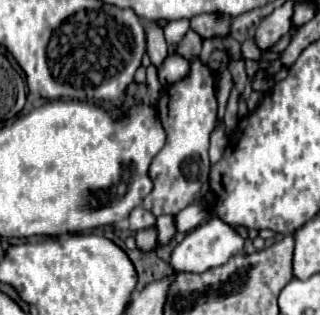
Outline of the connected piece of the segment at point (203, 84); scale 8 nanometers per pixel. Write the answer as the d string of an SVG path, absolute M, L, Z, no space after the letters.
M200 58L190 62L190 72L168 86L160 96L156 110L166 130L166 146L156 154L150 166L150 176L154 178L154 190L144 198L142 206L154 216L176 214L196 200L200 186L206 182L210 172L208 144L210 134L216 128L216 78L208 64Z

